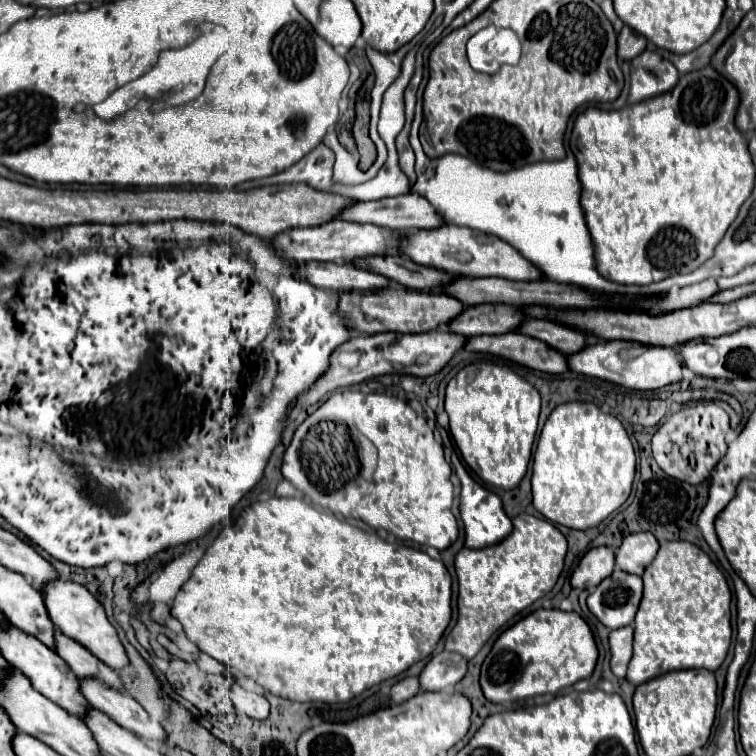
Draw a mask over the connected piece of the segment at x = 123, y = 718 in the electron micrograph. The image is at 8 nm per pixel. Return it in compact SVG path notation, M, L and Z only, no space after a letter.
M78 678L80 692L96 710L108 714L116 724L148 740L168 740L164 728L150 720L148 712L124 692L116 692L96 678Z

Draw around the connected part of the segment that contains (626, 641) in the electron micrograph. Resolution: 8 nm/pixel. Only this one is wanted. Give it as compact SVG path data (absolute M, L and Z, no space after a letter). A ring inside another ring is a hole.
M632 624L610 632L610 650L612 650L610 666L618 678L626 676L626 668L632 658L632 640L634 640L634 626Z

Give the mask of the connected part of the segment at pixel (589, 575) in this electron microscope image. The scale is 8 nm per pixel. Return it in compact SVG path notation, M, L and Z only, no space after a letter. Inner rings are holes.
M598 546L586 552L586 556L576 566L570 584L572 588L598 586L614 570L614 550L608 546Z

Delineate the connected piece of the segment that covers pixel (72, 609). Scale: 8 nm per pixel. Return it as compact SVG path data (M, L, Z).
M56 578L56 580L48 582L44 588L40 588L40 594L44 598L44 606L46 606L46 612L52 620L52 624L58 626L66 636L70 636L72 640L86 646L96 658L100 658L114 670L122 670L124 664L128 664L128 656L118 640L114 626L108 622L102 604L84 586Z

